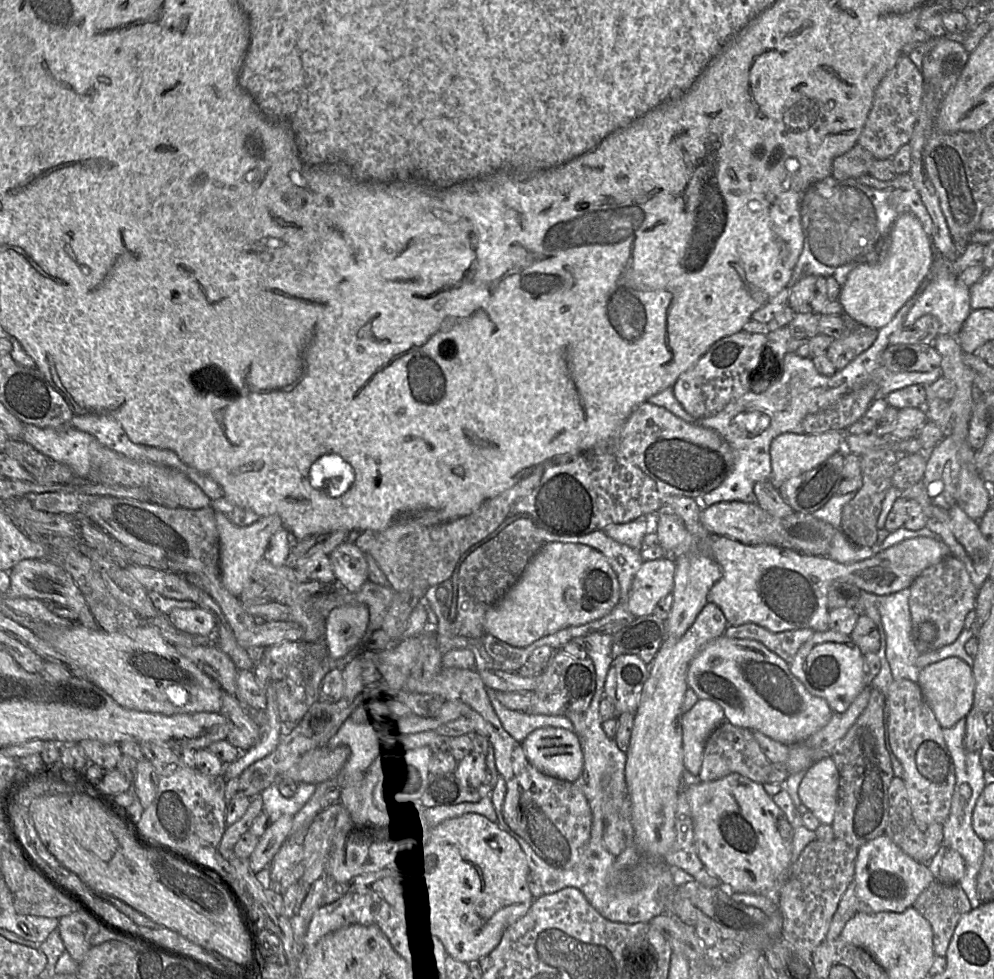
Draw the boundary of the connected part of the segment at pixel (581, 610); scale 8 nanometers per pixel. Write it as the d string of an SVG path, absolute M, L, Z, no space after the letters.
M548 542L530 559L516 583L487 610L484 627L501 641L523 648L564 628L598 620L619 601L616 574L599 551L583 544Z

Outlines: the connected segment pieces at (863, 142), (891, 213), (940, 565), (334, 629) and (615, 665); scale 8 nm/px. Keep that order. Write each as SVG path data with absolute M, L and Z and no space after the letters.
M902 54L895 66L883 77L874 94L872 108L858 144L875 159L892 158L900 147L909 144L922 103L924 78L907 54Z
M909 173L897 175L889 181L878 180L869 174L843 180L827 176L817 181L807 190L801 201L803 247L794 266L788 288L808 275L832 276L840 286L843 286L849 273L858 265L878 260L879 255L884 250L884 243L889 238L894 222L904 213L911 213L916 216L925 232L931 237L932 219Z
M953 555L924 569L910 586L909 607L912 635L920 652L931 652L952 644L964 629L966 615L975 609L977 591L965 565Z
M365 604L334 608L327 619L326 636L329 655L340 660L358 647L369 624L369 609Z
M621 655L612 660L612 665L606 674L604 682L604 697L613 702L616 717L624 712L633 714L636 712L648 676L649 665L635 655Z

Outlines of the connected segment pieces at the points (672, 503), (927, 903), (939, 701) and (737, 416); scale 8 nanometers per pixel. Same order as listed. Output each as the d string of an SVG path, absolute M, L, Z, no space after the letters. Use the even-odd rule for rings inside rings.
M672 496L666 499L663 506L675 513L686 530L691 535L691 549L674 559L674 585L671 592L673 602L665 623L665 638L680 638L695 621L704 605L711 587L720 579L721 568L710 556L710 537L713 536L703 526L700 520L700 508L694 498L686 496Z
M936 879L913 906L931 925L934 954L945 956L958 921L972 910L967 894L959 883Z
M949 657L928 665L920 672L917 683L943 729L951 728L966 718L973 708L975 681L972 667L960 658Z
M934 260L928 276L922 281L913 297L908 300L897 312L893 320L878 330L875 342L864 352L853 359L841 370L836 370L831 376L820 374L810 357L802 358L794 353L787 353L784 357L782 369L778 364L771 366L771 381L768 388L761 393L748 391L736 400L728 403L719 413L695 419L688 414L674 396L672 387L669 387L653 396L647 401L650 404L660 406L683 419L688 423L700 425L714 430L731 448L733 454L733 468L725 480L716 489L703 495L705 506L723 501L740 501L745 503L756 502L754 485L760 481L767 481L771 475L771 442L783 433L802 434L802 421L808 415L828 408L837 402L845 394L859 388L872 380L873 372L881 365L881 356L889 346L889 337L904 325L904 320L915 304L916 300L926 289L934 274ZM758 415L753 423L746 427L744 420Z

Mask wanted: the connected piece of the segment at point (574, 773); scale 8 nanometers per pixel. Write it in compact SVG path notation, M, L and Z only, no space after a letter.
M542 727L527 735L522 747L530 764L539 771L568 782L575 782L582 773L584 759L577 735L556 727Z

